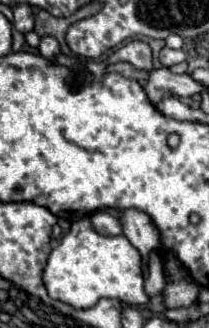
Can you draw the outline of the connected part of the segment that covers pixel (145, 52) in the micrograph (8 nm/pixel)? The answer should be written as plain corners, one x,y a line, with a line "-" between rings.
131,40
123,48
119,48
117,52
111,54
111,64
129,62
131,66
135,66
138,70
149,71
153,68
152,58
152,50
145,42

